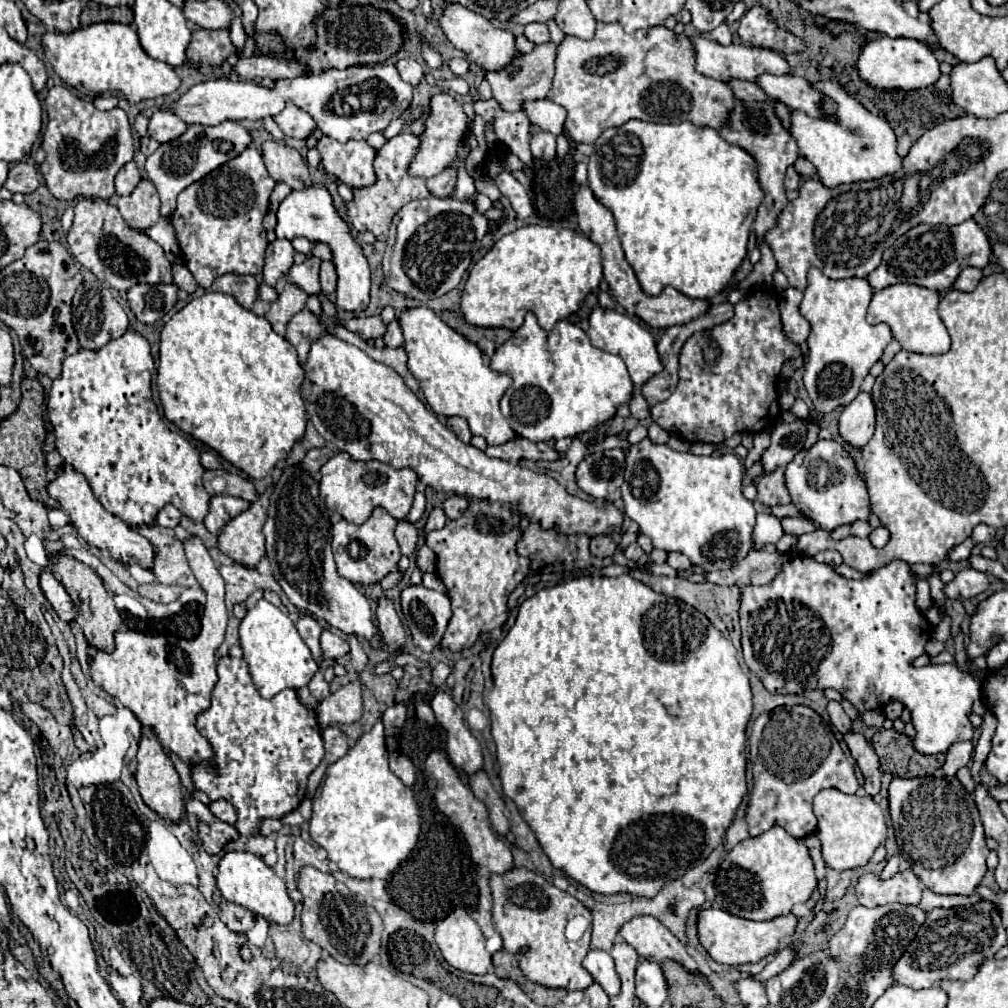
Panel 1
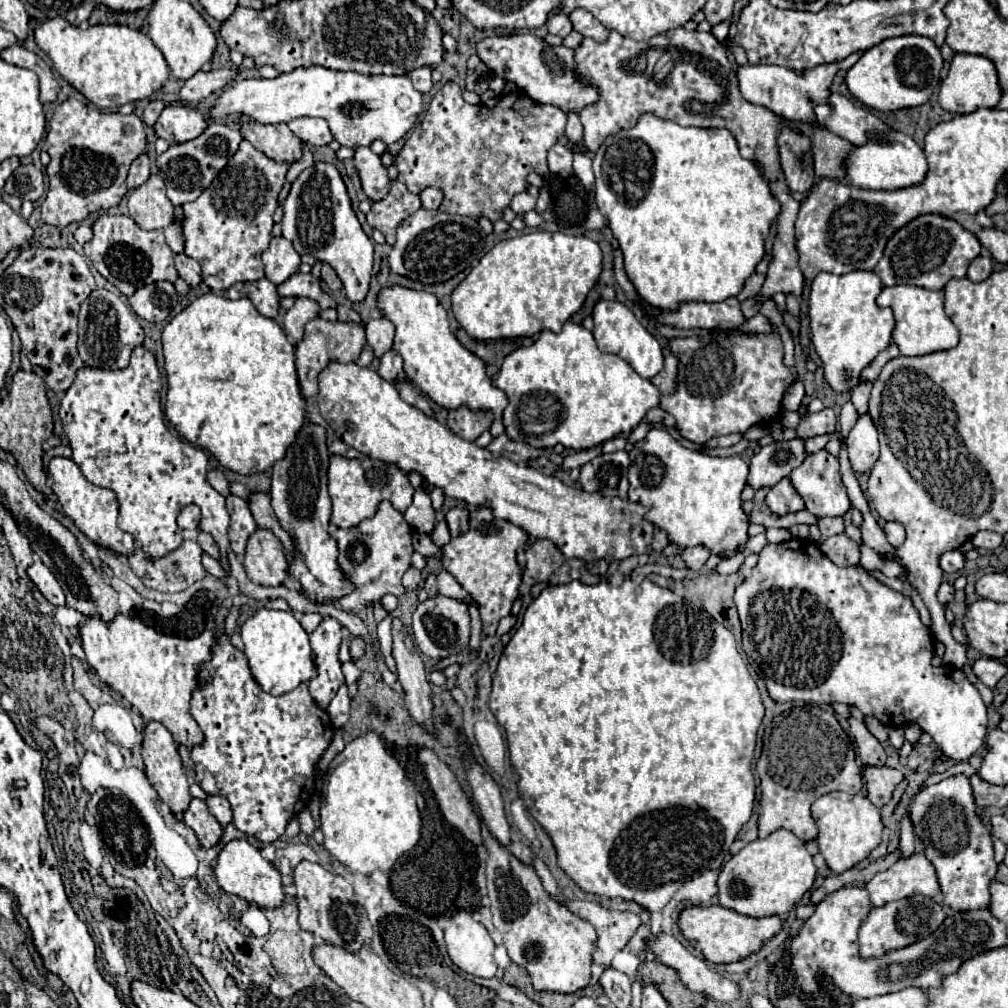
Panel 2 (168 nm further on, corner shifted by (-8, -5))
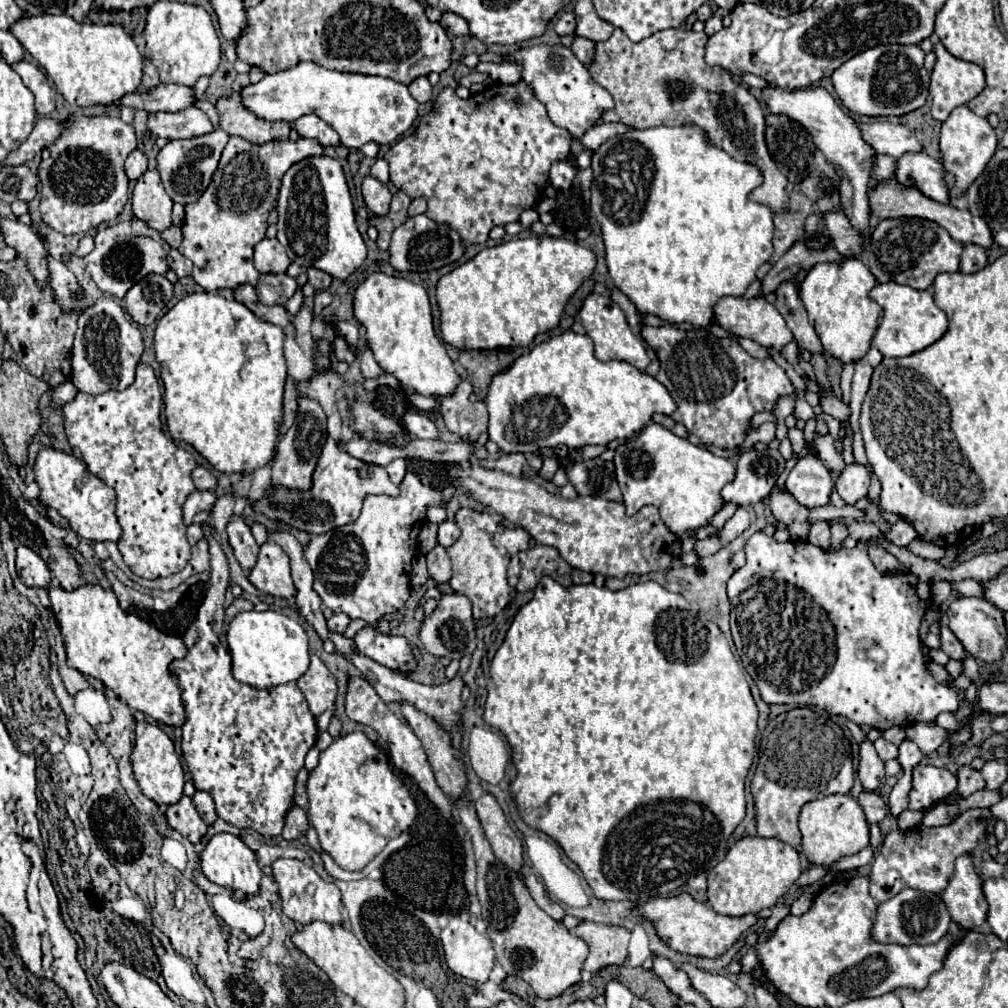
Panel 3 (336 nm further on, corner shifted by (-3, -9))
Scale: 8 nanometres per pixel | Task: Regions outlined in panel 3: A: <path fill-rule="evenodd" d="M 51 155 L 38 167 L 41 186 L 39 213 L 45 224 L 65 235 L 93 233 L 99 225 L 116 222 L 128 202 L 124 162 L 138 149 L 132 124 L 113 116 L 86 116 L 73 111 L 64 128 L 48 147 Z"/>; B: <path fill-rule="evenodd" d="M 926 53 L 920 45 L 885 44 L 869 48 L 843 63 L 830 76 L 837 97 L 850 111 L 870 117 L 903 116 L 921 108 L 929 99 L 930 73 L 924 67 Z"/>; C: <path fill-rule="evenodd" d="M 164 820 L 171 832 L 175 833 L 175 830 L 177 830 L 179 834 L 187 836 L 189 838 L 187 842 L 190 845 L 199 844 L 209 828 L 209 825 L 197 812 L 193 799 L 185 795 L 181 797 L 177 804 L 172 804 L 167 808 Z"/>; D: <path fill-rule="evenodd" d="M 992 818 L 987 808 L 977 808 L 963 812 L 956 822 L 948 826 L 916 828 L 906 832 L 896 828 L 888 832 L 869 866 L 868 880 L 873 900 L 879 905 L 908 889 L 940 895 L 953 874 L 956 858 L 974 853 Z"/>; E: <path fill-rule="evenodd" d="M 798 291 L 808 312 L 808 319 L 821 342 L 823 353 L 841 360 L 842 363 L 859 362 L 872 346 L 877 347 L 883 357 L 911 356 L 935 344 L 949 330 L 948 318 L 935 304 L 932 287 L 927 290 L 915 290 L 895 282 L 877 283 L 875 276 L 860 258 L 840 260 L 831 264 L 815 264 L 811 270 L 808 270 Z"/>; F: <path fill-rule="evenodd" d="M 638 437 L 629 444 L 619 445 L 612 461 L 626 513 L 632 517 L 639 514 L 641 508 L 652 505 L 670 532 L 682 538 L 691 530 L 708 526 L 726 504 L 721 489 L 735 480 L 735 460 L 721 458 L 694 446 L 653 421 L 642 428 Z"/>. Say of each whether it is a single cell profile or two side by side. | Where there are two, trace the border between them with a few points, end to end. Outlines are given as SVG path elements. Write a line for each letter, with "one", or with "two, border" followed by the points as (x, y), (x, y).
A: one
B: one
C: one
D: one
E: two, border (878, 283), (868, 294), (882, 310), (882, 316), (872, 336), (872, 345)
F: one

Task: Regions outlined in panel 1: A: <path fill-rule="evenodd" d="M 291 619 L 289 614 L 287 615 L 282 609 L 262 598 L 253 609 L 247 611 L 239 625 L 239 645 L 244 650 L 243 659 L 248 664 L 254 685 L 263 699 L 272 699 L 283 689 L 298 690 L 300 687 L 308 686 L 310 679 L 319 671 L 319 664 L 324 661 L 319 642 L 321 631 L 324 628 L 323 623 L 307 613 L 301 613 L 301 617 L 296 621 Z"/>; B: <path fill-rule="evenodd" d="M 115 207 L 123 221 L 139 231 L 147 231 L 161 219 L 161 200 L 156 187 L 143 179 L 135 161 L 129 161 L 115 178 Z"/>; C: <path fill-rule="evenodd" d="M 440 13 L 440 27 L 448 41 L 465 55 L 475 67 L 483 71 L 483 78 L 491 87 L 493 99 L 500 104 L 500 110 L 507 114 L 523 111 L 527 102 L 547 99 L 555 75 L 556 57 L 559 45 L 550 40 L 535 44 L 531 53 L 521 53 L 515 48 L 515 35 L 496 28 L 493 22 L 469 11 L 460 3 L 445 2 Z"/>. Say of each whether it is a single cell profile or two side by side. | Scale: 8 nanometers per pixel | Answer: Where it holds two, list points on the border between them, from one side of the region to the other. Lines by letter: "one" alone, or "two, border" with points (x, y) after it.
A: two, border (294, 621), (299, 637), (319, 663)
B: two, border (142, 179), (128, 194), (116, 197)
C: two, border (519, 53), (499, 69), (483, 71)

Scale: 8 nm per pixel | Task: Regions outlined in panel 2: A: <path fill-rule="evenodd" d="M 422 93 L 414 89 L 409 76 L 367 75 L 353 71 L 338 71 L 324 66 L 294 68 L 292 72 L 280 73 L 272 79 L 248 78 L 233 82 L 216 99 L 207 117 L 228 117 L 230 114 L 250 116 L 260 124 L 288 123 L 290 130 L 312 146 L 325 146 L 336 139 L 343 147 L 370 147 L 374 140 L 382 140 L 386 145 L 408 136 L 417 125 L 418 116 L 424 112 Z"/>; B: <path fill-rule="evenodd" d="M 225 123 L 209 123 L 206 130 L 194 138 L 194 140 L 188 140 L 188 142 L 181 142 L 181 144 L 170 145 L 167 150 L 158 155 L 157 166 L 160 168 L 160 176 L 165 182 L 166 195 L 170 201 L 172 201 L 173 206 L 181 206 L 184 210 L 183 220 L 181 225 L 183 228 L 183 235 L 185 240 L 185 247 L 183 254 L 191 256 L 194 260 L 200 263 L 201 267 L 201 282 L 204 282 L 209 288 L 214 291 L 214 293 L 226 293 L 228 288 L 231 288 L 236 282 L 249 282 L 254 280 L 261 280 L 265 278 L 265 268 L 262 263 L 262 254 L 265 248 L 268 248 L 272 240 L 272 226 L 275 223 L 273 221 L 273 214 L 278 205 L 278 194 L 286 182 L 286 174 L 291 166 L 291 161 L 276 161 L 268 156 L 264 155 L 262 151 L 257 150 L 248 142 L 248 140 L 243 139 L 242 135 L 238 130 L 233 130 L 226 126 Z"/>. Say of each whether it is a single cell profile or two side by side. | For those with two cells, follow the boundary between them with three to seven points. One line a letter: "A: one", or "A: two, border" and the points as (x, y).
A: two, border (287, 122), (290, 119), (301, 116), (321, 117), (327, 123), (329, 130), (335, 138)
B: two, border (242, 138), (234, 153), (211, 182), (192, 201), (187, 201), (181, 206)

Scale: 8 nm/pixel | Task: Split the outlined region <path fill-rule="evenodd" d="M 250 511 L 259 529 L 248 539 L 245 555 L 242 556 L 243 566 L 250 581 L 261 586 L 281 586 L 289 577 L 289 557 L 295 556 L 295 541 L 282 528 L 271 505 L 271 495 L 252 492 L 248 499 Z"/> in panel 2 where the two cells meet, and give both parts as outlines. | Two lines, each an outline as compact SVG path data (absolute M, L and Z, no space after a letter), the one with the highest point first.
M252 492L249 495L248 503L259 528L268 529L268 531L273 532L274 536L280 540L287 555L289 557L295 556L295 541L293 541L290 534L282 528L278 517L276 517L271 505L271 495L268 496L262 492Z
M259 528L250 536L242 561L248 578L257 585L281 586L289 577L289 556L268 529Z

